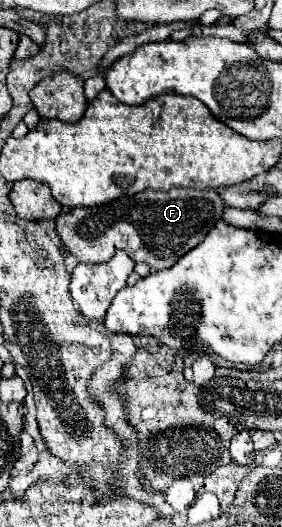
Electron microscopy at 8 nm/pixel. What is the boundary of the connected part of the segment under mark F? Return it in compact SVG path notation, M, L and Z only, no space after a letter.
M142 190L136 196L124 196L102 206L72 208L60 214L54 224L62 244L78 262L102 264L110 260L116 250L124 250L134 262L146 262L152 270L166 270L204 240L206 232L222 218L222 210L224 202L216 190Z

